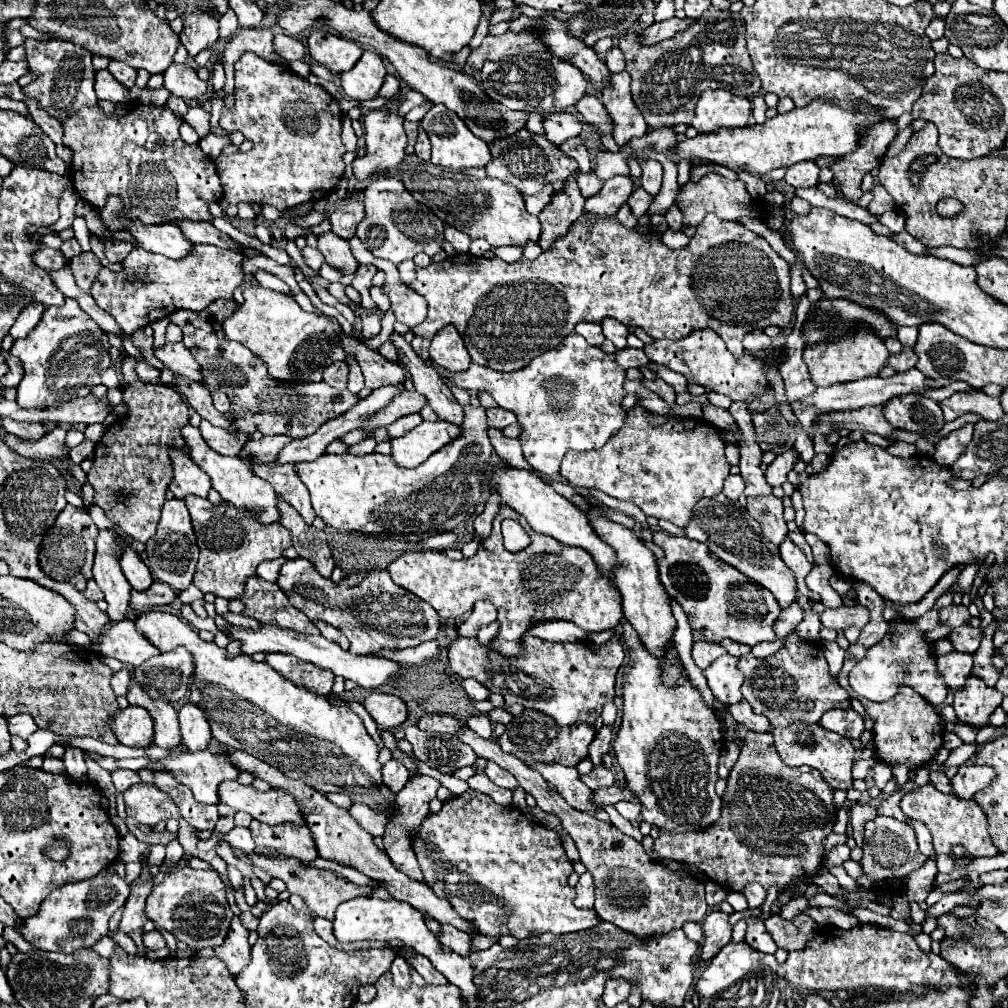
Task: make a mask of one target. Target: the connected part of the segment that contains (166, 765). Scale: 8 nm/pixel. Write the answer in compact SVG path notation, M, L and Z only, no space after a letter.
M207 749L205 751L187 751L177 757L171 757L171 759L151 761L145 765L145 769L153 771L153 773L157 773L157 771L171 773L177 783L181 783L193 791L193 797L199 803L207 803L207 805L219 803L217 787L221 781L239 777L239 769L235 769L231 763L223 761L221 757L211 755Z

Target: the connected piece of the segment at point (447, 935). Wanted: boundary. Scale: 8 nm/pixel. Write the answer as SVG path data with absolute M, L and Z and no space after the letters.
M441 925L441 935L439 935L439 943L449 947L455 953L461 953L463 957L471 955L471 937L465 937L465 933L461 933L459 929L455 929L453 925Z

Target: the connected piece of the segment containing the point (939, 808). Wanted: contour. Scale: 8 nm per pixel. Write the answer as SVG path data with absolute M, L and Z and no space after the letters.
M923 785L917 789L911 789L901 799L901 811L915 821L921 821L927 825L933 837L935 853L949 853L953 845L963 845L973 857L995 857L997 849L993 849L989 831L987 831L987 817L981 811L981 807L969 799L957 799L953 795L945 795L933 785Z

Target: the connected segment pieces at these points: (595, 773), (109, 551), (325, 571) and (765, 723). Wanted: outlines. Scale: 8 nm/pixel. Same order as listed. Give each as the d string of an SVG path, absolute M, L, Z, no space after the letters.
M593 767L591 773L579 775L579 779L589 785L589 789L599 789L599 787L611 787L615 783L613 773L607 767Z
M101 529L97 535L97 555L93 565L93 577L97 585L105 593L105 601L109 603L109 617L113 621L123 621L127 607L129 607L129 593L131 585L125 579L119 559L121 559L121 547L119 547L119 535L113 529Z
M281 501L281 515L283 515L281 525L289 529L291 543L297 555L301 555L307 561L313 561L315 571L319 571L323 577L331 577L335 569L335 561L327 545L327 535L315 527L305 527L305 523L301 521L301 515L295 513L283 501Z
M739 701L735 705L729 705L729 713L733 715L733 719L743 725L745 729L749 731L755 731L755 733L767 733L771 731L771 723L767 717L761 717L761 715L755 715L751 705L747 701Z

